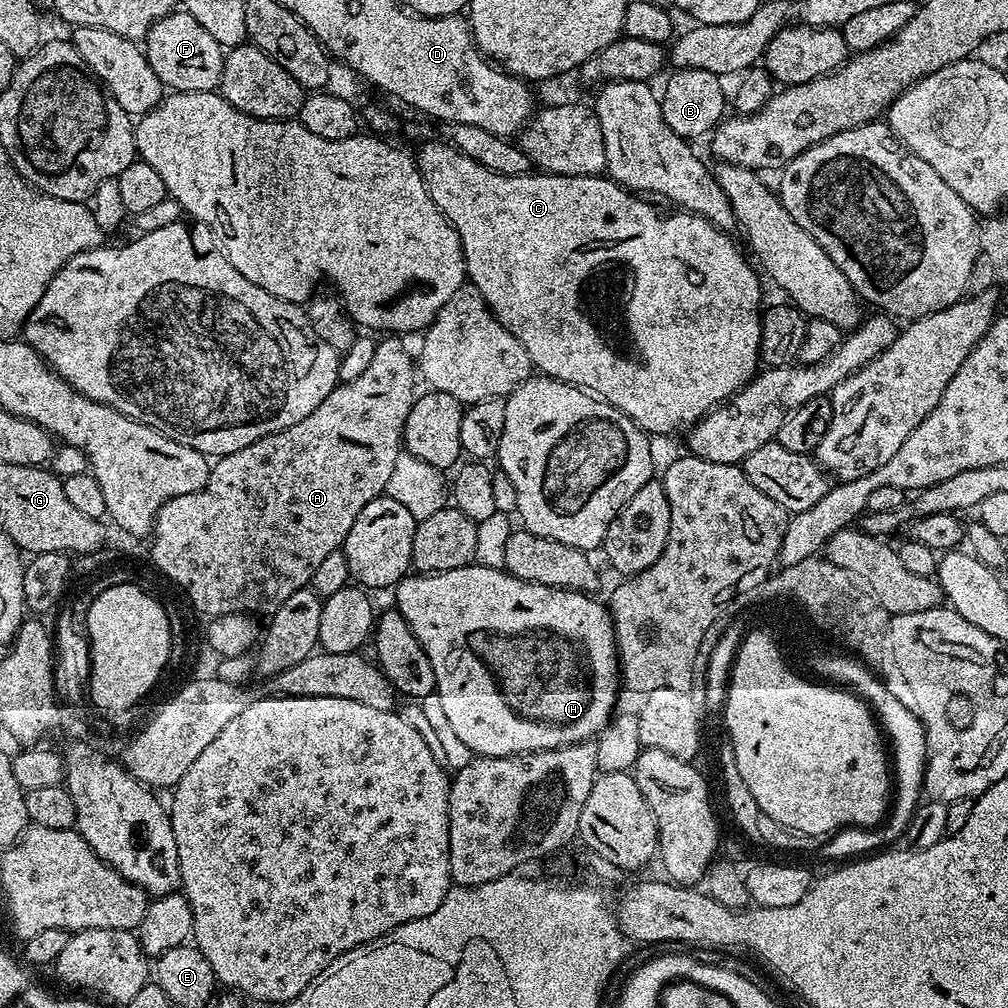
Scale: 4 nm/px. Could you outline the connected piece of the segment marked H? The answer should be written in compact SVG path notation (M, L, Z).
M473 562L465 568L449 572L409 574L394 588L395 609L406 618L422 650L426 650L426 658L430 658L430 666L434 666L435 691L442 698L442 706L454 726L454 731L458 733L458 738L462 738L462 742L466 742L466 746L470 746L470 750L476 756L517 756L520 752L545 752L591 741L609 724L617 711L616 695L622 692L616 625L612 623L611 611L605 605L603 608L588 592L573 592L571 588L551 588L526 582L517 576L511 576L506 570L497 568L483 568L480 562Z

